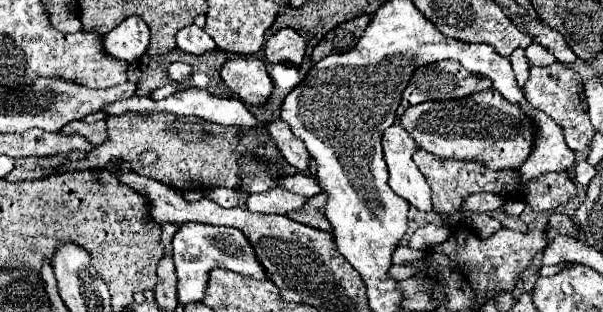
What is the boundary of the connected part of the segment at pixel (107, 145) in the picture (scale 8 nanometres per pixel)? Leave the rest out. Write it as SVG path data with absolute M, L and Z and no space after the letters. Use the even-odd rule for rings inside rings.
M121 114L121 116L111 116L107 118L107 140L93 148L85 160L79 162L71 162L67 168L69 170L85 170L85 166L89 168L105 168L107 164L115 164L115 160L123 160L131 164L131 170L137 174L143 174L147 178L159 180L163 184L169 184L181 192L187 190L209 190L215 186L225 186L225 188L235 188L239 184L239 166L237 160L243 154L257 154L259 158L265 158L269 162L281 162L285 174L295 174L297 170L293 166L289 166L281 152L277 150L277 146L273 144L273 140L265 134L265 126L259 126L255 130L243 130L237 126L217 126L211 122L205 122L201 118L193 118L193 116L173 116L173 114ZM141 152L155 152L157 154L157 162L155 164L141 164L139 156Z

